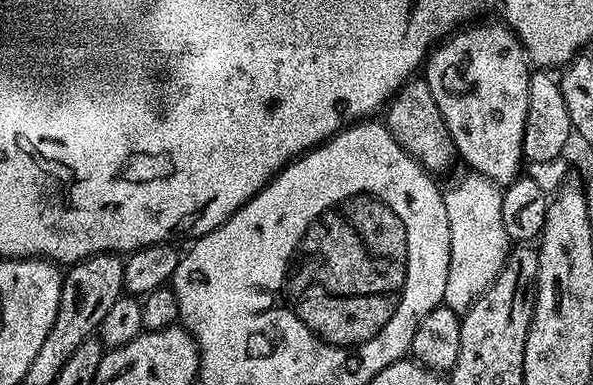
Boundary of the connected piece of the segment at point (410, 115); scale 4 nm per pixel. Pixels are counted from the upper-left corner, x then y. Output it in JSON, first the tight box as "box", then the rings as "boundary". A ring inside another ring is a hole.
{"box":[384,77,456,170],"boundary":[[[425,77],[410,78],[390,99],[385,107],[384,124],[392,132],[396,144],[404,148],[404,152],[411,154],[423,170],[446,170],[456,162],[454,141],[444,124],[444,116],[440,116],[440,108],[436,108],[436,100],[432,100],[432,92],[428,88]]]}

